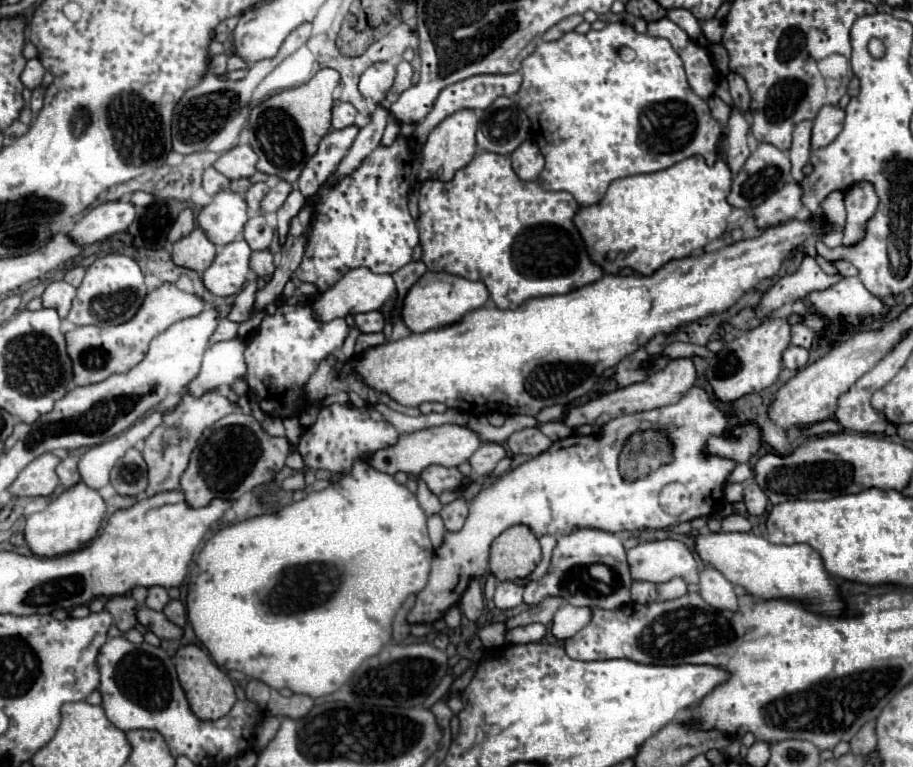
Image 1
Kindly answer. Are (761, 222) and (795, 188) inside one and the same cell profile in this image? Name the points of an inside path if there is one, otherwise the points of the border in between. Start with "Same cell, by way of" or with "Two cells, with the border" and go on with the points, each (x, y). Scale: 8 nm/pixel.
Same cell, by way of (774, 204), (786, 204)

